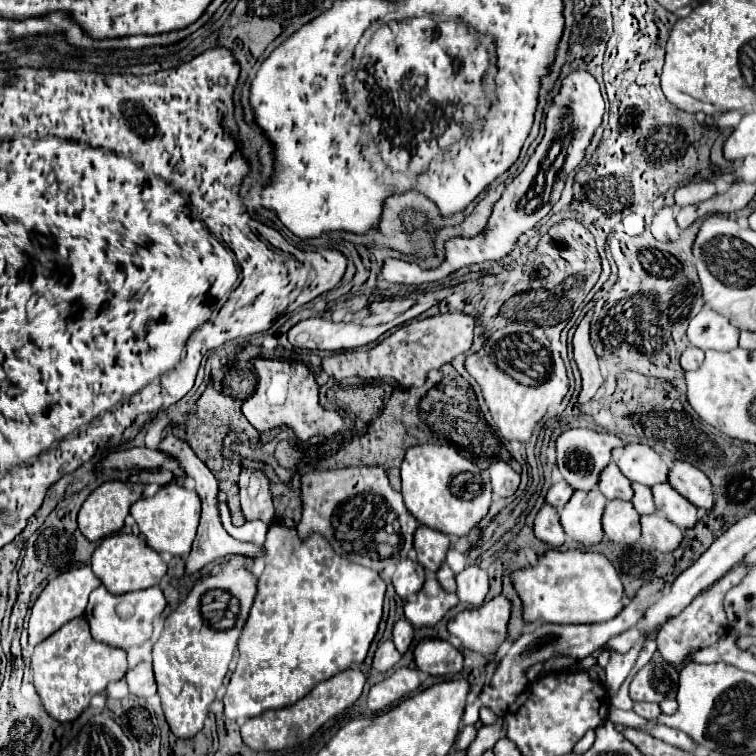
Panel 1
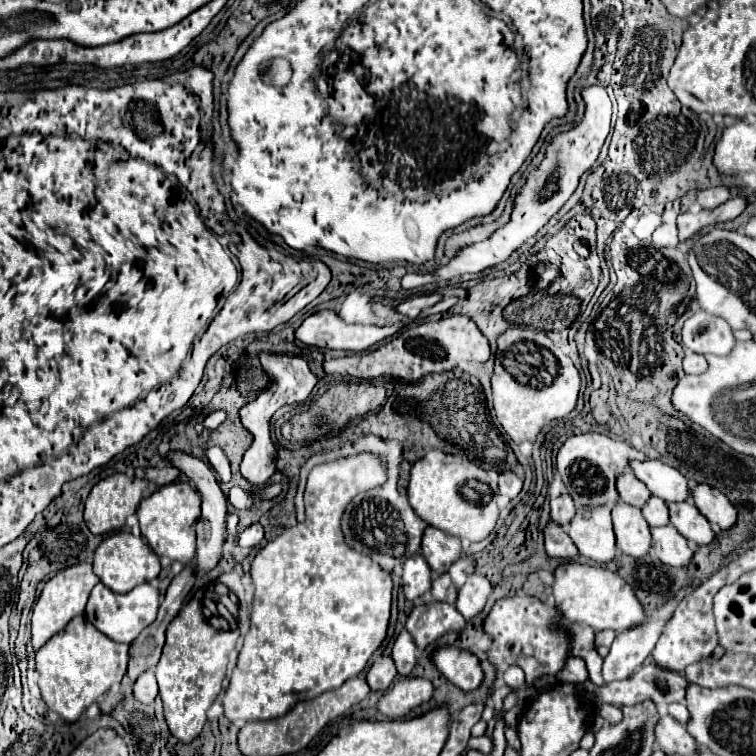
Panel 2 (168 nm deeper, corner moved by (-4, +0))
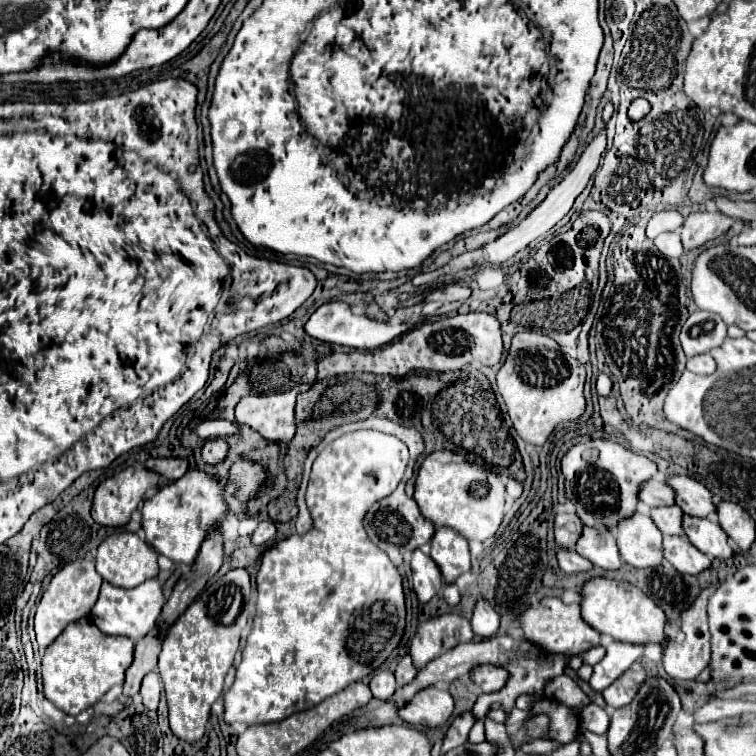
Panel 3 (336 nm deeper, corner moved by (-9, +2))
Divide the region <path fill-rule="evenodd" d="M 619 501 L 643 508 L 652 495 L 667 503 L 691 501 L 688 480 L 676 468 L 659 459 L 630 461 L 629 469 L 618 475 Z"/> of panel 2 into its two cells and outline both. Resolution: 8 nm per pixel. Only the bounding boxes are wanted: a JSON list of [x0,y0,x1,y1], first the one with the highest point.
[[629,459,691,503],[616,469,652,508]]

